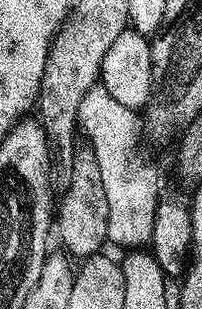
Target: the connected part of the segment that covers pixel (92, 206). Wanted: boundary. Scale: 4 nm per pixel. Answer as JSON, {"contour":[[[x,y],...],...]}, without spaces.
{"contour":[[[89,146],[79,147],[75,151],[74,165],[65,188],[62,201],[56,204],[56,236],[62,239],[61,247],[76,258],[101,253],[102,244],[107,243],[108,199],[104,194],[103,183],[100,182],[100,169]]]}

